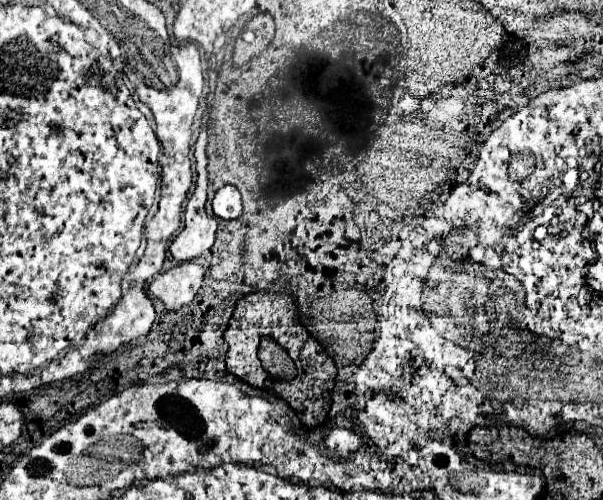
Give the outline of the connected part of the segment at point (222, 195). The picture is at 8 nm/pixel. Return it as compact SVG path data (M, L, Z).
M223 186L215 192L213 212L217 218L223 218L223 220L231 220L231 218L241 216L241 212L243 212L241 194L237 192L235 186Z

